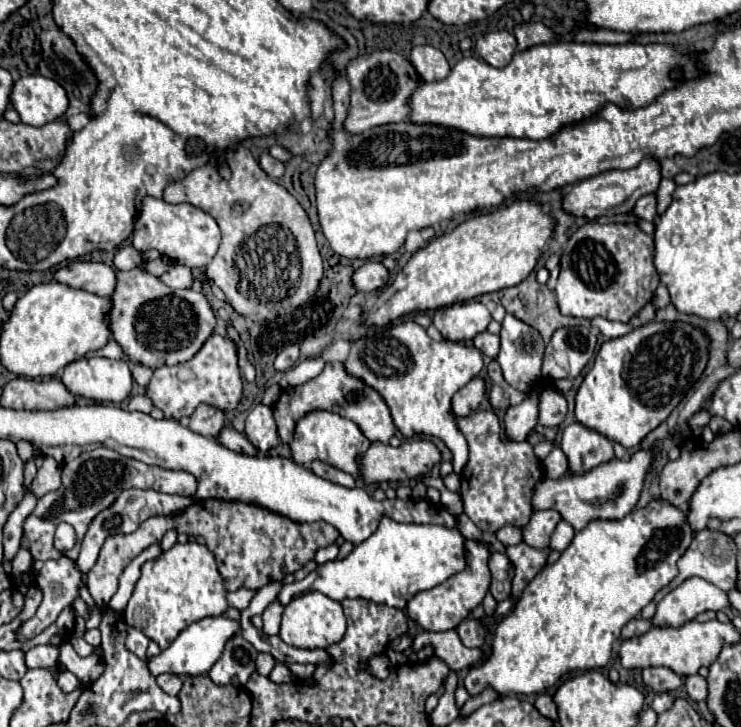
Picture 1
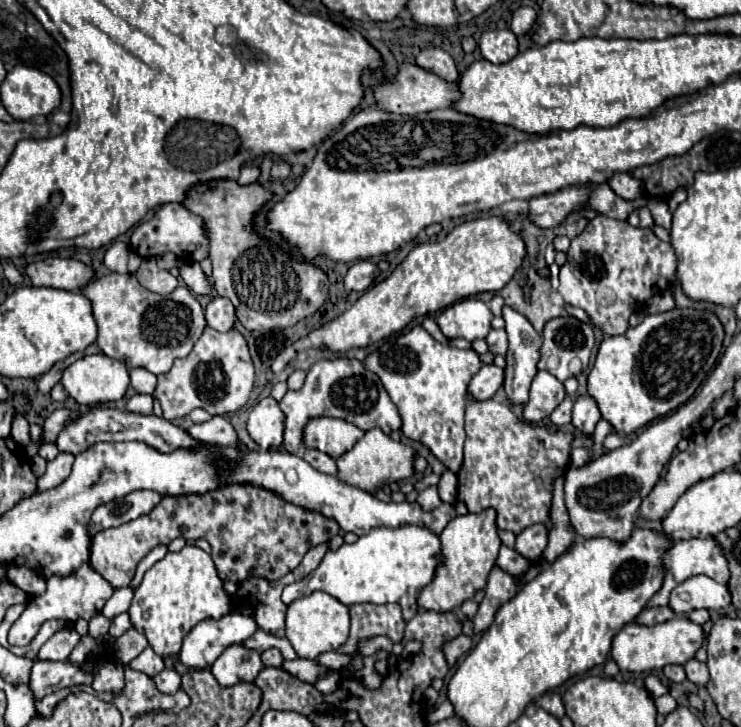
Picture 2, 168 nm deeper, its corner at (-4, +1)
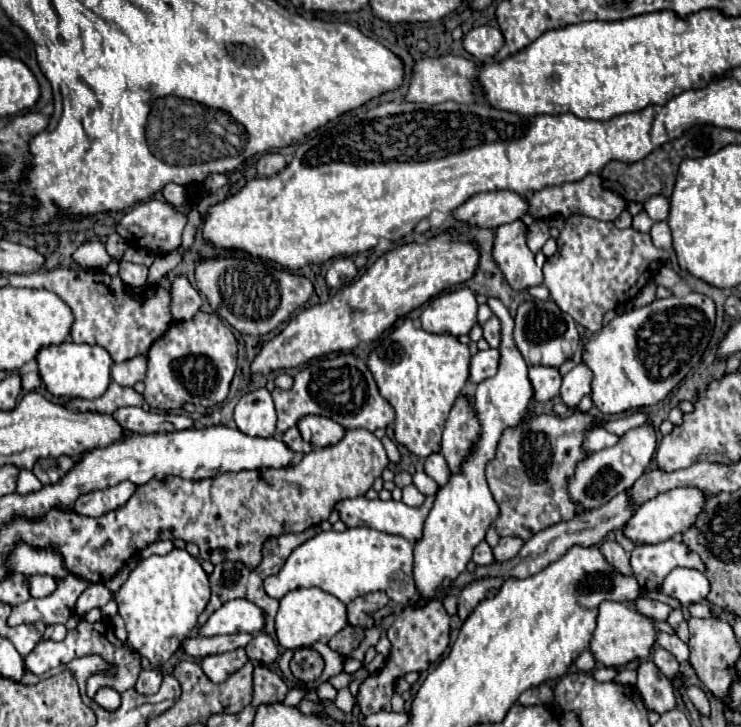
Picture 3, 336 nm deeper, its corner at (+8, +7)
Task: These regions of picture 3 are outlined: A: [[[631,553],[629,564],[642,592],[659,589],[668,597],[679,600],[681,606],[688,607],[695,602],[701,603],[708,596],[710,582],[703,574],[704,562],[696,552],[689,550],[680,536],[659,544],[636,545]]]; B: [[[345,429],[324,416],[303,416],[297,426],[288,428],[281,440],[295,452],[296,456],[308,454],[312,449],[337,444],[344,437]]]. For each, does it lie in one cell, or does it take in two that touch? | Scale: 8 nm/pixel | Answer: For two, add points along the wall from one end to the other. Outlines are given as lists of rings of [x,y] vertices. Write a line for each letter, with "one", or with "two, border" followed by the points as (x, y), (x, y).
A: two, border (702, 572), (690, 567), (677, 566), (661, 581), (659, 589)
B: two, border (297, 426), (301, 437), (313, 448)

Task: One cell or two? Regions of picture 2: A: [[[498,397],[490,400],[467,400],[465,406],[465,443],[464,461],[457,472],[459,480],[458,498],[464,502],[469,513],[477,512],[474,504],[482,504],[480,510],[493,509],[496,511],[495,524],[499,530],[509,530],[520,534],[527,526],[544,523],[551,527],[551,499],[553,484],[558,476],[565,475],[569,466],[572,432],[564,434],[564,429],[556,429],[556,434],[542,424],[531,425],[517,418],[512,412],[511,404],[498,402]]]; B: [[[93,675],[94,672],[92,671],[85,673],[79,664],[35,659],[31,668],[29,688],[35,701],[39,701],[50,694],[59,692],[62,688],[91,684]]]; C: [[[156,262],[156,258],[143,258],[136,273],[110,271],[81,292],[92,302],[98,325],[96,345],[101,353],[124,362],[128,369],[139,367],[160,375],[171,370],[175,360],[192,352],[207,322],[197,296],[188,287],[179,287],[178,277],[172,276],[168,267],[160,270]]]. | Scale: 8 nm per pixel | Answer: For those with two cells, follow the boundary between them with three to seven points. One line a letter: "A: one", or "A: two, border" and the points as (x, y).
A: one
B: one
C: two, border (135, 273), (135, 277), (144, 286), (157, 293), (169, 293), (175, 287), (178, 287)

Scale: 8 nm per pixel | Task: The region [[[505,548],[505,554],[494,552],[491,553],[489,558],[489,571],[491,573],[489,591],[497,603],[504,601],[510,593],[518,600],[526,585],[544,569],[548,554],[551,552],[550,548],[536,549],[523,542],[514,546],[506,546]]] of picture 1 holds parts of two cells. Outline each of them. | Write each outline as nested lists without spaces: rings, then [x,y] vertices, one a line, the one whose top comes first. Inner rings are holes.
[[[523,542],[514,546],[506,546],[505,548],[505,555],[508,556],[514,570],[511,595],[518,600],[526,585],[544,569],[551,549],[536,549]]]
[[[491,553],[489,571],[491,573],[489,591],[497,603],[500,603],[511,593],[511,583],[514,574],[512,563],[510,563],[508,556],[504,553]]]

